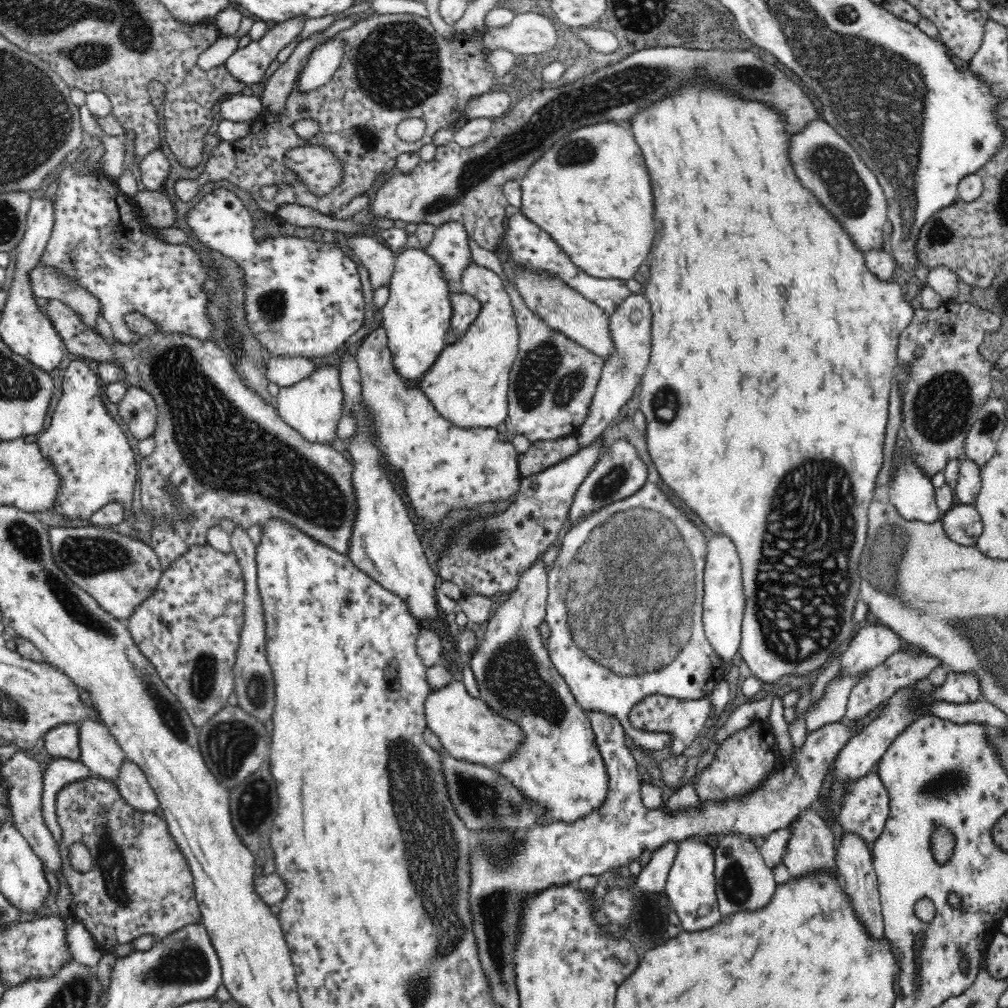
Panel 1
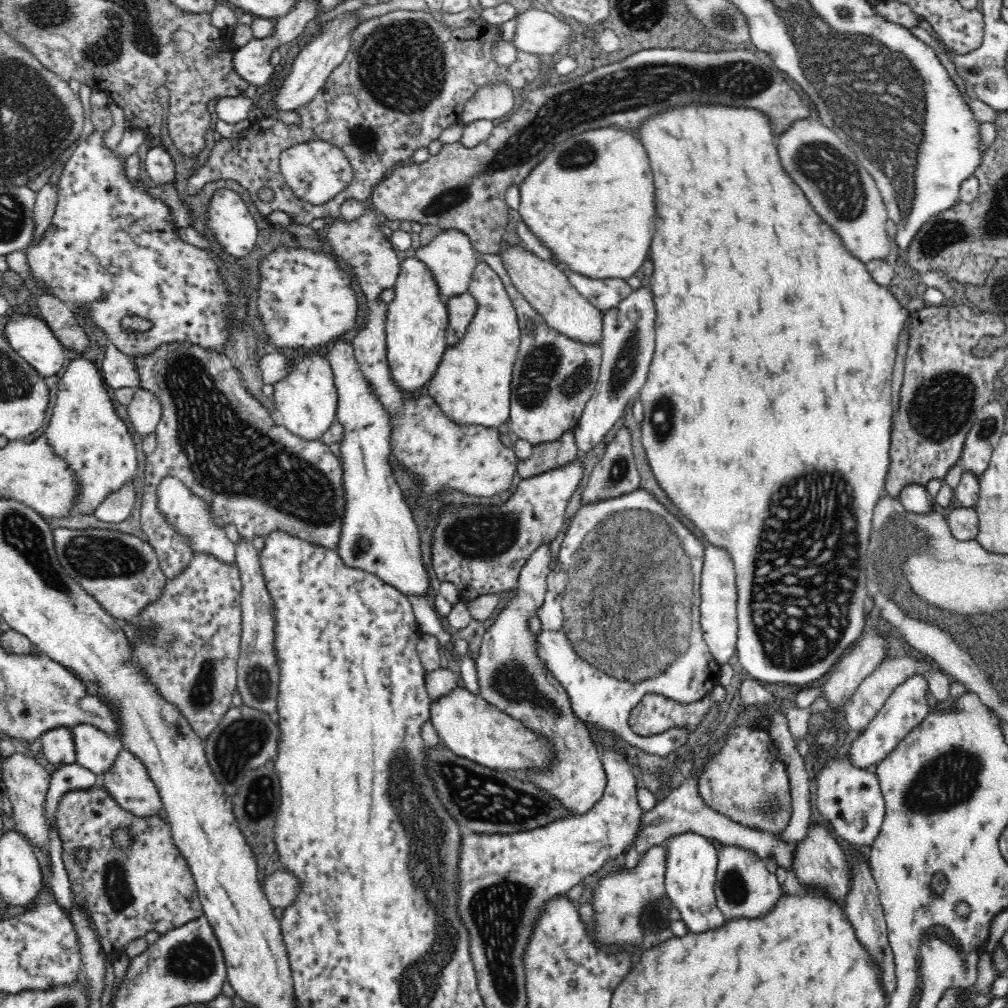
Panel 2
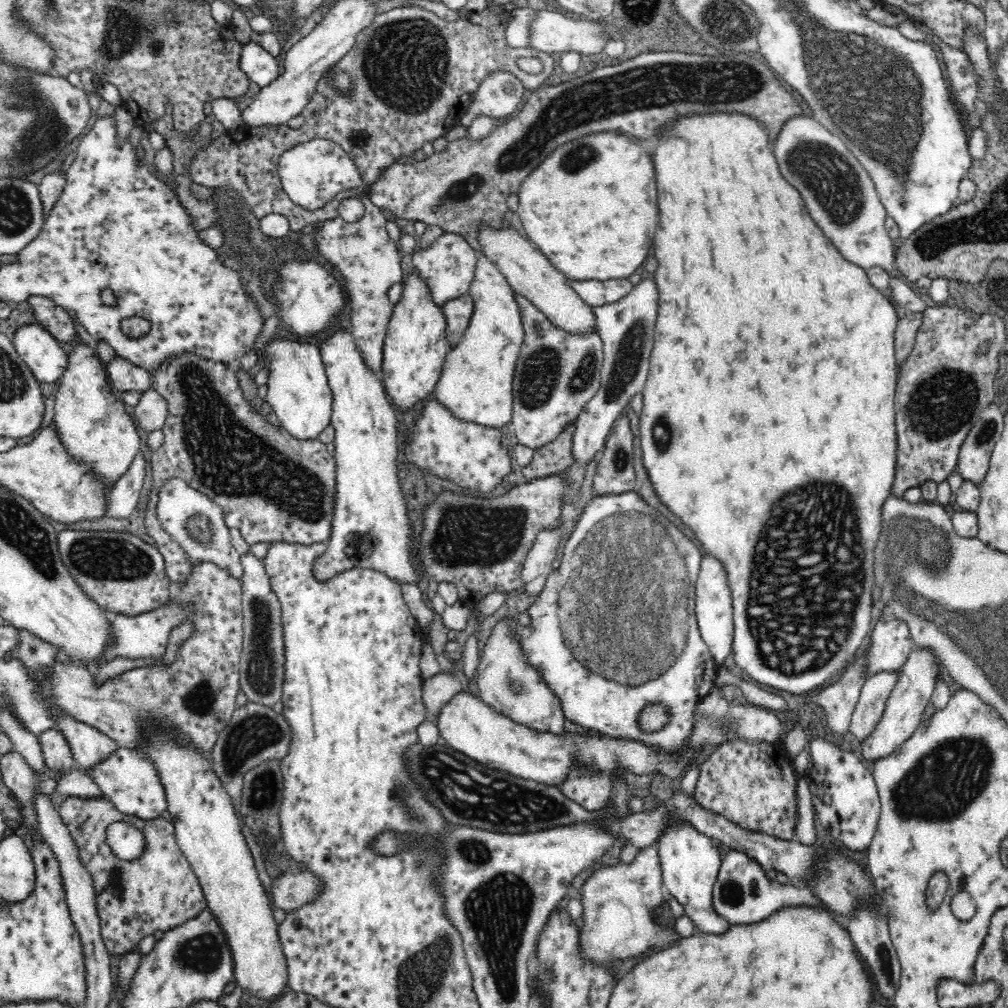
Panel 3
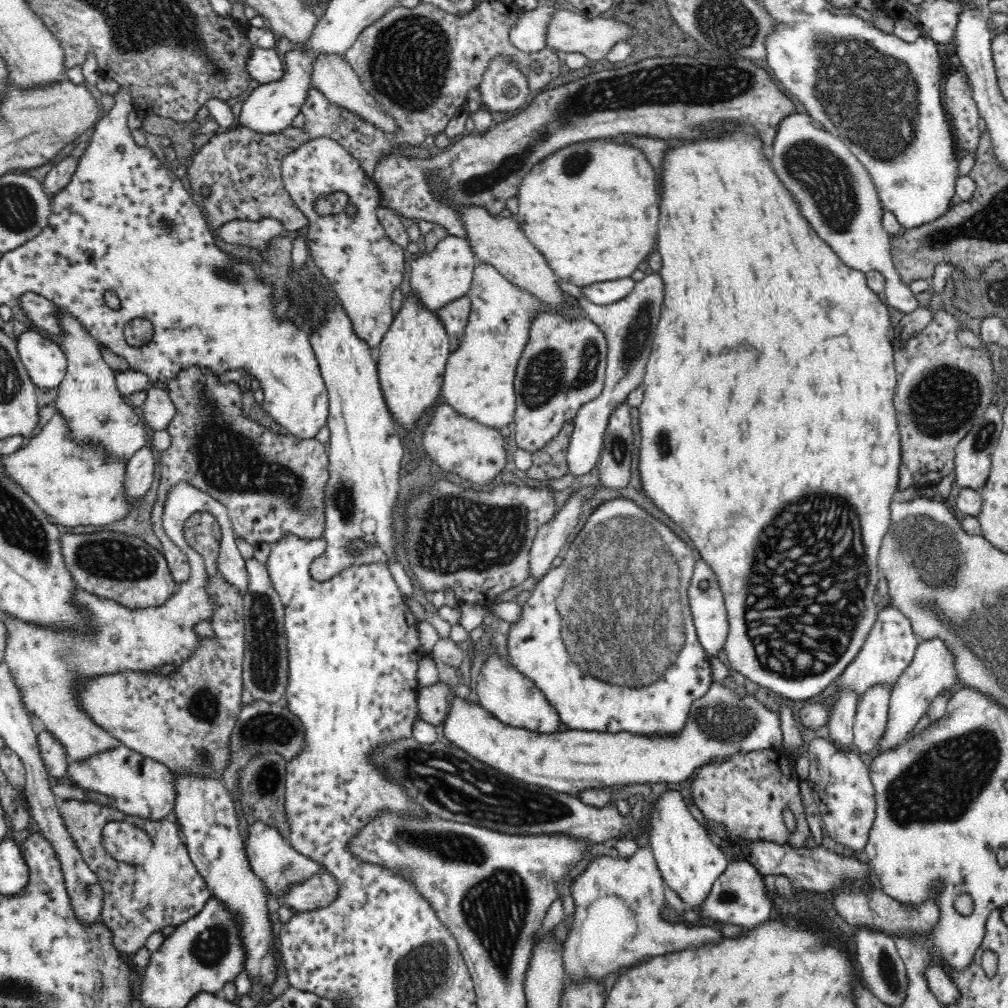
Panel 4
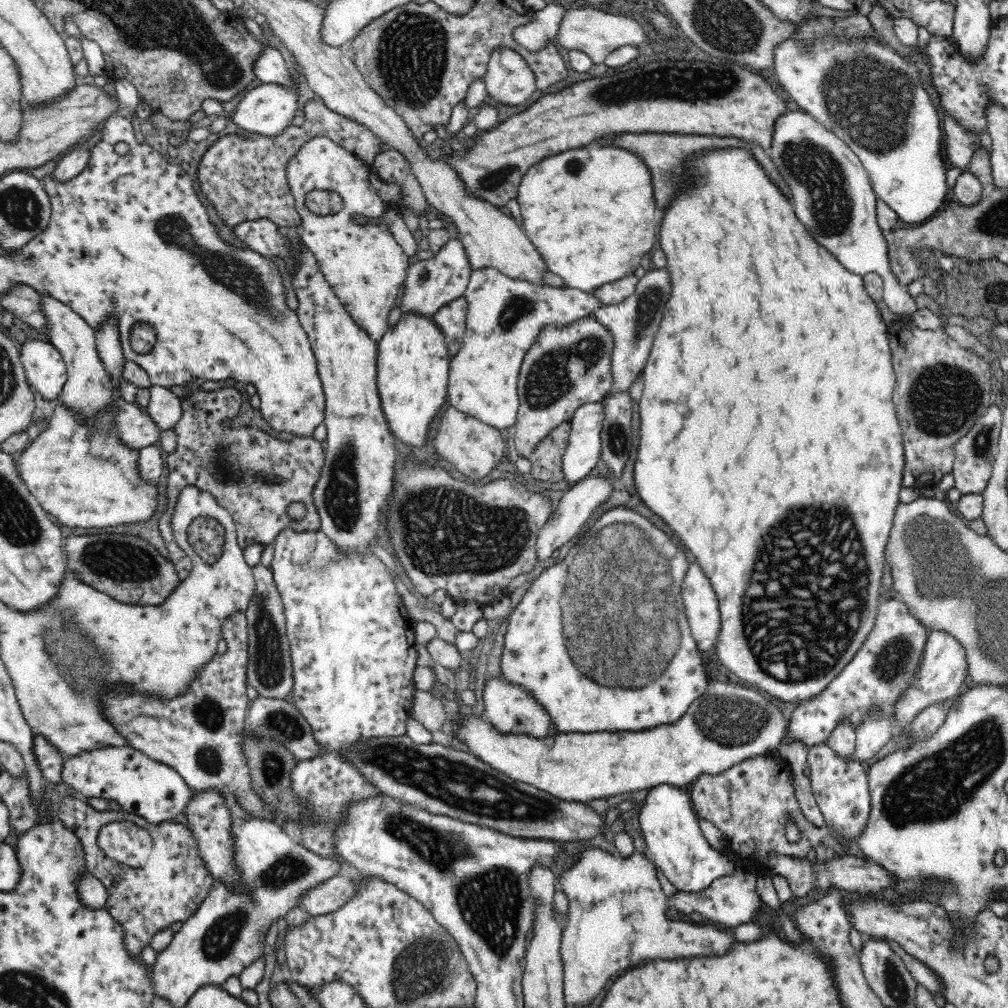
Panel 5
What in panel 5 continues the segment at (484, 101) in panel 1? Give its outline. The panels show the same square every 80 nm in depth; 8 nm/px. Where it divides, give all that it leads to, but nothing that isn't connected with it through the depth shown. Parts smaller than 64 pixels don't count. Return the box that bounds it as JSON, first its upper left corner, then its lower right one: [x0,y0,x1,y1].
[483,47,536,108]

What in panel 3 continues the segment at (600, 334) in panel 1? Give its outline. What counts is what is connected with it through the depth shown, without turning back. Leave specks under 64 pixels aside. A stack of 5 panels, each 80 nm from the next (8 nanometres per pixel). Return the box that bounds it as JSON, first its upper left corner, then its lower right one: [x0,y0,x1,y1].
[479,226,598,336]

